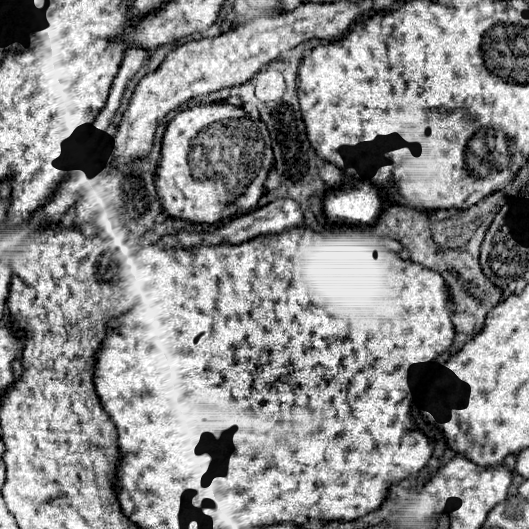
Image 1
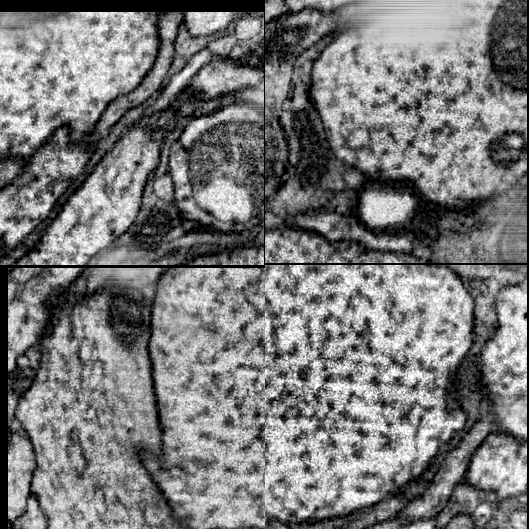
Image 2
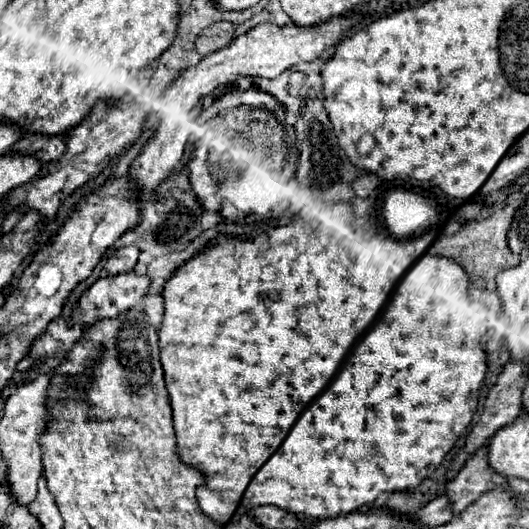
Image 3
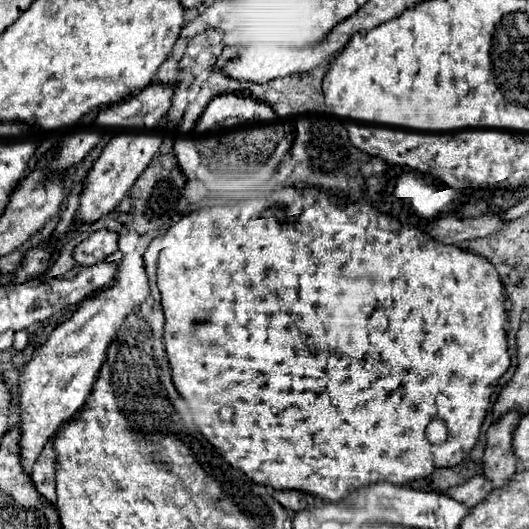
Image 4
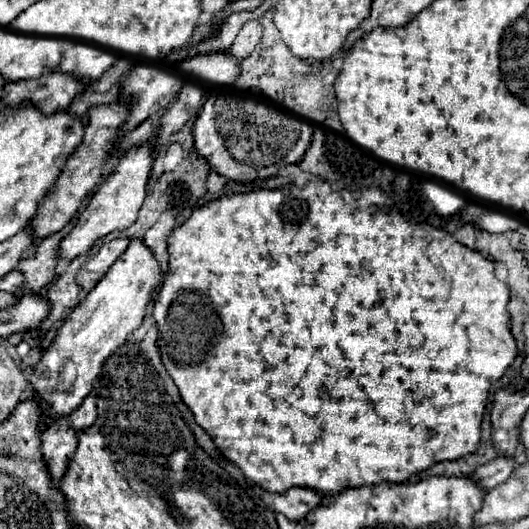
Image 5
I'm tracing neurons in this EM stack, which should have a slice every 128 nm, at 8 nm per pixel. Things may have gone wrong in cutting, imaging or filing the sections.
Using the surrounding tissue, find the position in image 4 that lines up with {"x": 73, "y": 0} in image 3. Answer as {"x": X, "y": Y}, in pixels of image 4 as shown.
{"x": 66, "y": 23}

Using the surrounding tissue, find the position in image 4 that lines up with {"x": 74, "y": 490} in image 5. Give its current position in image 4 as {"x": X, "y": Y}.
{"x": 81, "y": 490}

